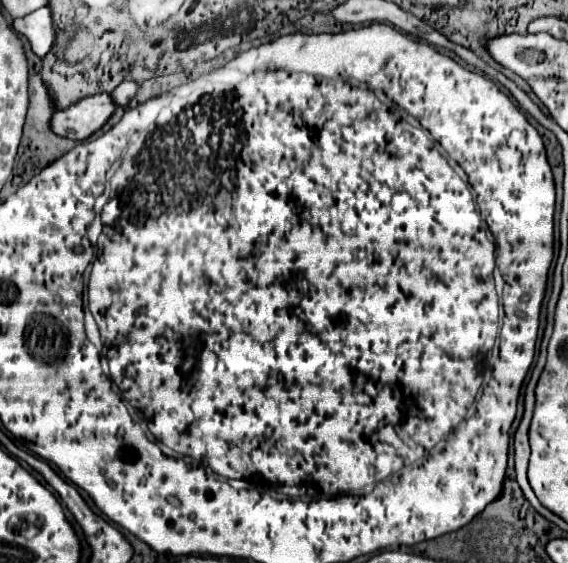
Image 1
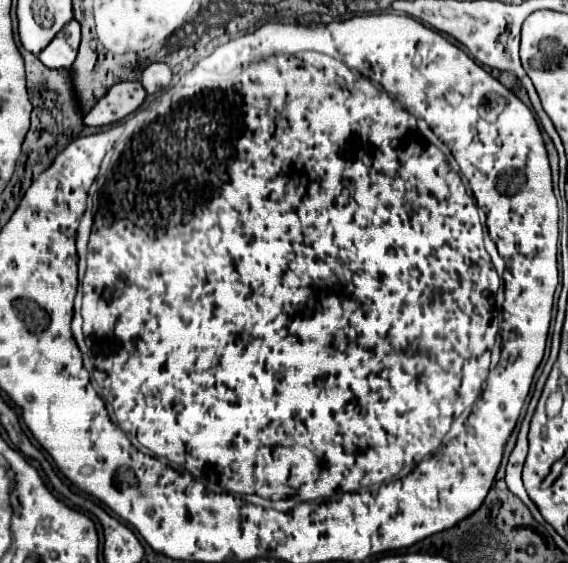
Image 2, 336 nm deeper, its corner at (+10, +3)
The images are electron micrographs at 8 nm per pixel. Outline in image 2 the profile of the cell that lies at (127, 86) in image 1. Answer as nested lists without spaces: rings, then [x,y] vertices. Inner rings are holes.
[[[151,63],[141,75],[141,85],[149,95],[167,87],[169,81],[171,81],[171,69],[165,63]]]

